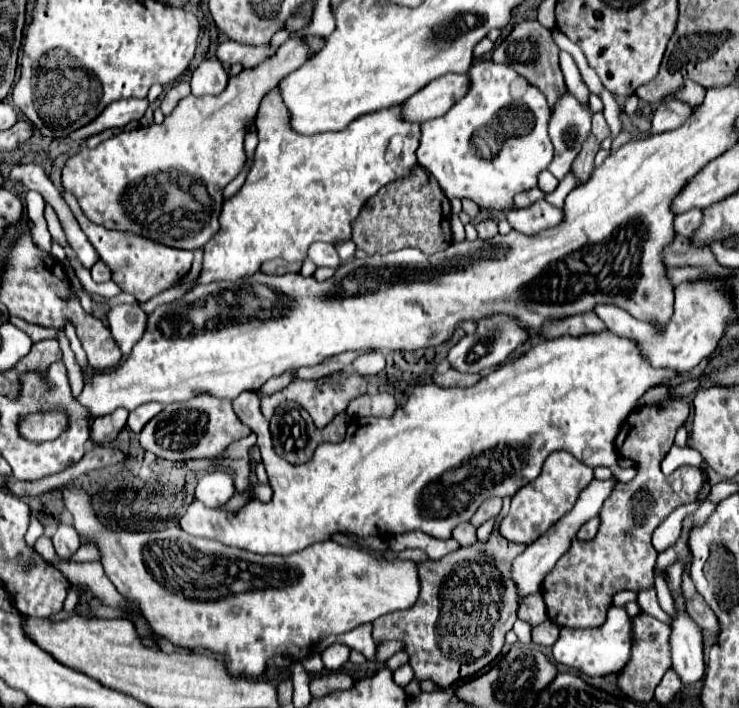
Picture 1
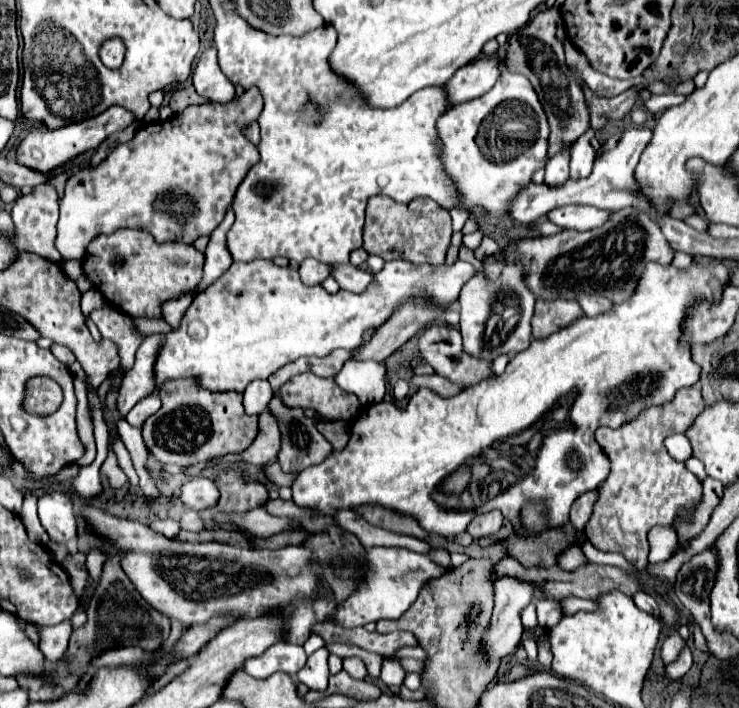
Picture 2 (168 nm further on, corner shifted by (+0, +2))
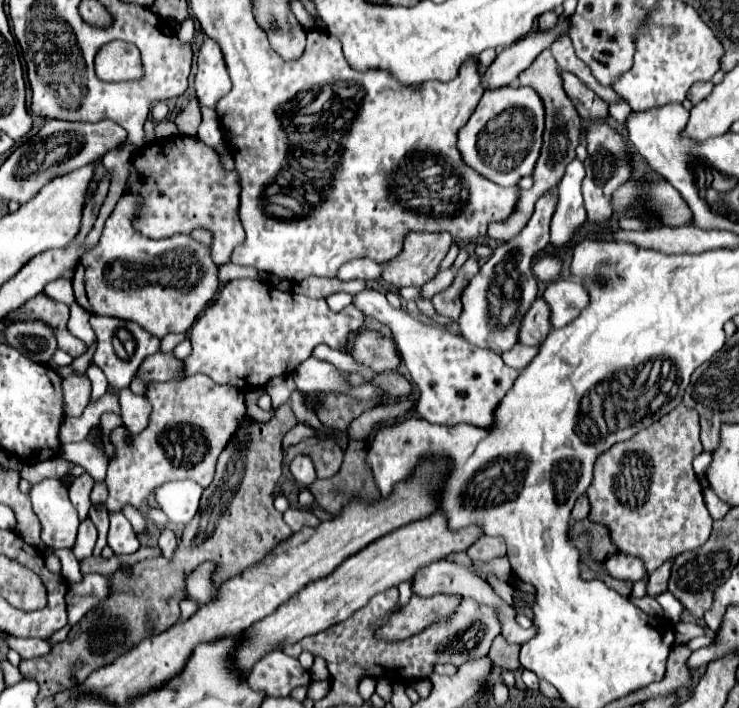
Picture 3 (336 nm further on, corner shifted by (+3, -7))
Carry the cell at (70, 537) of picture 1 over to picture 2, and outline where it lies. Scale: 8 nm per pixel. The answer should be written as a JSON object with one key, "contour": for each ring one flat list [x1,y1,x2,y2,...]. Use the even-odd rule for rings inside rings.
{"contour":[[45,492,39,496,39,520,53,542,63,544,77,538,73,500,65,492]]}

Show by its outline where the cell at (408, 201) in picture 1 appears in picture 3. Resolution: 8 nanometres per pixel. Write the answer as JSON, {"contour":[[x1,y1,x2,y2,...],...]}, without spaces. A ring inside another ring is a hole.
{"contour":[[410,231,404,237,402,249,400,253,382,263,382,279,394,287,422,287,426,281,430,281,438,271,440,271,440,263,444,261,448,249,450,249,452,237,448,233,428,233,428,231]]}

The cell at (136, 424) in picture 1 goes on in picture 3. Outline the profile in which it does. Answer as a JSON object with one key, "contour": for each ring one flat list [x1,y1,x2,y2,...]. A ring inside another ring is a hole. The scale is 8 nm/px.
{"contour":[[122,389,120,393,120,405,122,405,122,421,130,433,140,433,150,419,150,401,146,397,130,395,128,389]]}

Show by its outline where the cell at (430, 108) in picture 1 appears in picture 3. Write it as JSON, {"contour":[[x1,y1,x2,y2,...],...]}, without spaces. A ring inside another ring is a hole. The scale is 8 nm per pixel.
{"contour":[[564,19,550,31,532,29,526,37,522,37,522,41,516,41,496,55,494,63,482,73,482,87,492,91,516,83,518,73,530,67,534,57,538,57,542,49,550,47,552,41,562,33,568,33,568,19]]}

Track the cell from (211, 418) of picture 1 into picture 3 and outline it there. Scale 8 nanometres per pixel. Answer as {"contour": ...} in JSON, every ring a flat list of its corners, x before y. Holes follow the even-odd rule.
{"contour":[[206,375,186,377,182,381,150,383,146,397,152,403,150,423,142,433,132,437,132,445,128,447,124,443,124,435,128,433,124,427,118,427,112,431,116,455,114,455,114,459,110,459,106,473,106,485,108,485,106,507,108,507,108,511,120,511,124,503,132,503,134,507,140,507,146,503,146,497,150,495,152,489,156,489,168,481,190,479,202,487,208,487,214,477,214,465,216,465,218,455,230,443,234,433,240,429,240,425,250,421,250,415,246,413,246,405,244,405,244,395,238,393,238,389,230,389,230,385,218,385,218,383,210,381,210,377,206,377]]}

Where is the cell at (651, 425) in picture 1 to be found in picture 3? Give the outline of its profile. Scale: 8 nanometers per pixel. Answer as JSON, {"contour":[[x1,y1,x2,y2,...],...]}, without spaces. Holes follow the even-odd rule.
{"contour":[[680,403,666,417,658,419,654,425,638,431,632,439,612,445,604,451,594,465,594,481,586,495,590,499,592,523,602,523,610,529,610,539,618,553,632,555,644,561,648,575,656,571,666,559,676,557,684,551,698,549,710,535,710,513,702,499,702,487,694,475,692,459,702,451,698,413,692,407]]}

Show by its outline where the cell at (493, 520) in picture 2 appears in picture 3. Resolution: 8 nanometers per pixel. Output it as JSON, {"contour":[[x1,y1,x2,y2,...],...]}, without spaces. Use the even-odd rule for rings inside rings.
{"contour":[[480,535,470,547,468,547,468,557,472,561,492,561,494,557,500,557,506,553,506,543,502,537,488,537]]}

